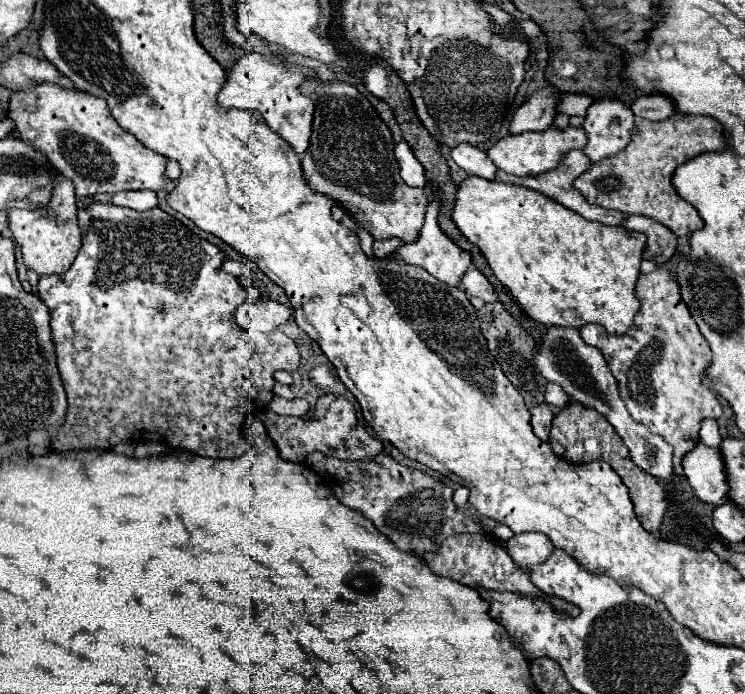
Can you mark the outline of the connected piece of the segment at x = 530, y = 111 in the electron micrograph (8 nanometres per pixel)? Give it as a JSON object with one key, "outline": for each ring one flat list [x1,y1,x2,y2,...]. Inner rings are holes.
{"outline":[[546,86,544,90,530,96,512,116,510,134,520,134,528,130,544,130,556,118,556,104,558,104,558,90]]}

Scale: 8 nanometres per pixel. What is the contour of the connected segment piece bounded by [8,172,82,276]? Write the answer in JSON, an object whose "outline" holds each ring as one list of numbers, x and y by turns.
{"outline":[[56,172,56,184,52,186,52,200,48,206,38,210,8,210,8,228,14,234,16,244,20,244,22,260,26,268,34,270,36,274,64,274,78,250,80,250,80,226,76,222,76,198,74,198,74,184]]}

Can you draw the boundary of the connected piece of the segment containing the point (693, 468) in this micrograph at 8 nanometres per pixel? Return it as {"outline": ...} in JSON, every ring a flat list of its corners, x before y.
{"outline":[[696,444,682,460,684,474,694,494,708,504,720,506,728,502,728,480,724,460,718,448]]}

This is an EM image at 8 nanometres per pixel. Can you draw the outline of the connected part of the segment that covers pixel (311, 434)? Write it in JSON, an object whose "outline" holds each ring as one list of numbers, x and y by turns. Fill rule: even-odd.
{"outline":[[322,394,316,402,314,418,285,417,274,414,269,408,260,412,260,418,276,442,280,456,290,462,302,462,302,456,308,452,320,450,326,456,342,458,342,460,372,460,372,456,382,452,382,442,370,436,360,424,356,414,350,410,350,402,344,396]]}

